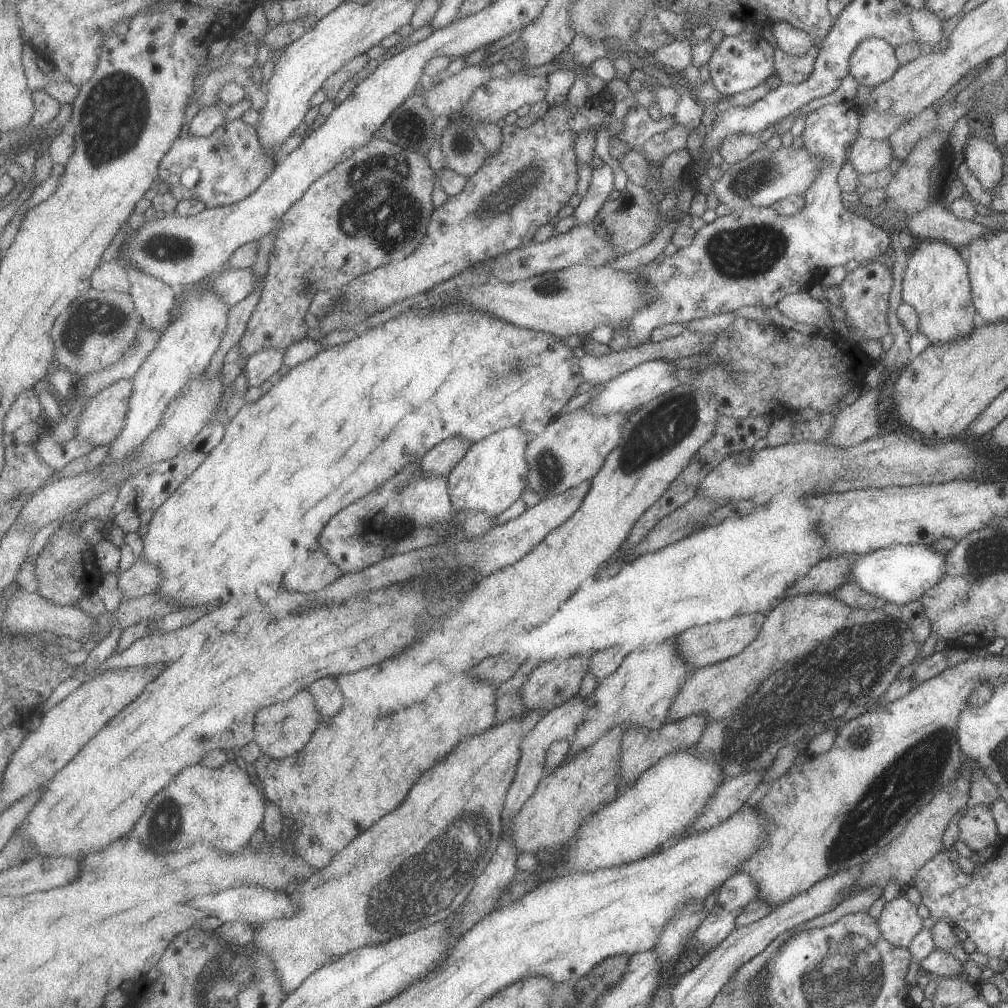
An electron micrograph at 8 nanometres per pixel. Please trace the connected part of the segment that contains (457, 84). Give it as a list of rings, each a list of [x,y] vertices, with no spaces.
[[[481,63],[480,66],[479,64],[469,66],[458,74],[449,75],[425,94],[433,117],[437,119],[439,116],[448,118],[455,116],[459,109],[473,97],[473,94],[490,79],[493,79],[491,70]]]

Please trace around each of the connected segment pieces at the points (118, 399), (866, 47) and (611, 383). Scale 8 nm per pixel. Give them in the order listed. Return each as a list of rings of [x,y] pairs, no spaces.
[[[122,379],[91,398],[84,411],[80,414],[75,438],[90,441],[95,447],[113,443],[121,435],[127,423],[133,390],[134,382]]]
[[[876,37],[865,38],[848,59],[848,73],[861,89],[887,81],[898,66],[894,48]]]
[[[662,359],[634,365],[629,371],[607,380],[596,393],[591,392],[591,397],[581,408],[590,416],[608,416],[614,413],[629,416],[631,412],[639,409],[645,402],[677,387],[680,380],[677,380],[675,370],[677,369],[672,364]]]

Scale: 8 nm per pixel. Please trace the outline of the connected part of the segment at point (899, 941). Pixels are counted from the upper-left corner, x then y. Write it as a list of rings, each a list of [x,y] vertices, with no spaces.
[[[903,893],[884,904],[876,922],[882,938],[898,948],[907,949],[911,940],[923,929],[916,906]]]

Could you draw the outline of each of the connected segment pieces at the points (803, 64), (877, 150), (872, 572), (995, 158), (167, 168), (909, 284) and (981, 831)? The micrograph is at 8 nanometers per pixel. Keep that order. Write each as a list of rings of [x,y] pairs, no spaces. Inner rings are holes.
[[[778,47],[773,50],[774,73],[777,73],[781,83],[804,82],[812,72],[815,58],[814,54],[792,56],[782,52]]]
[[[858,137],[850,144],[846,163],[857,174],[875,173],[886,168],[893,159],[888,140]]]
[[[892,545],[871,553],[857,555],[850,566],[847,583],[858,585],[862,592],[894,605],[917,601],[944,574],[944,554],[930,546]]]
[[[972,133],[967,140],[963,160],[985,192],[993,196],[993,188],[999,185],[1005,175],[1002,170],[1003,158],[995,144],[981,140]]]
[[[237,119],[217,127],[205,138],[192,136],[184,130],[161,162],[159,179],[169,186],[170,193],[177,198],[177,201],[196,199],[205,202],[207,207],[223,207],[239,203],[253,195],[253,192],[256,192],[274,174],[276,166],[274,158],[263,149],[257,128]]]
[[[923,239],[908,251],[906,262],[907,265],[903,270],[901,301],[913,308],[918,319],[917,331],[927,340],[928,345],[949,343],[968,336],[975,328],[978,319],[970,294],[967,263],[956,248],[947,243],[928,242],[927,239]]]
[[[977,804],[966,809],[965,814],[959,818],[957,841],[965,843],[972,851],[981,851],[987,846],[992,846],[998,829],[989,804]]]

